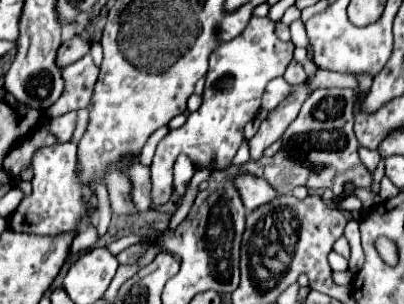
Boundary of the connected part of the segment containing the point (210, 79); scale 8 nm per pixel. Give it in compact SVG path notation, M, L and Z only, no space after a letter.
M251 17L241 35L229 43L221 43L211 53L201 107L187 117L183 127L169 131L157 145L151 163L153 207L165 203L173 193L173 163L179 153L189 155L195 167L209 167L213 157L217 157L217 169L223 169L231 163L245 139L243 127L255 119L267 83L285 73L293 59L293 49L295 47L291 41L281 41L275 35L275 23L269 17Z

